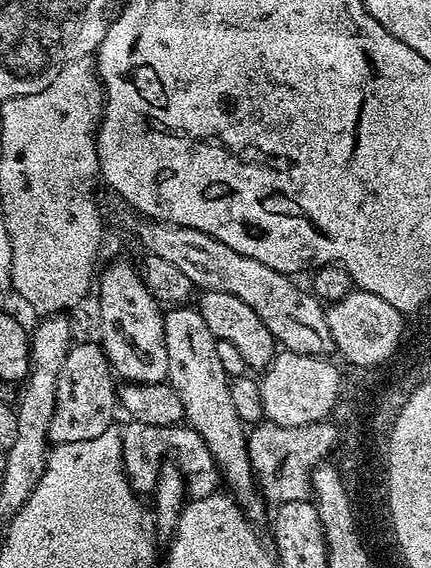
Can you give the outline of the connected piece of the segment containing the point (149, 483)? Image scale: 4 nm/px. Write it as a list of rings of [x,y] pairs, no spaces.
[[[134,419],[126,423],[127,425],[122,426],[120,430],[123,468],[132,489],[138,494],[150,494],[154,490],[159,468],[168,449],[175,455],[173,459],[183,473],[186,492],[193,499],[207,497],[216,492],[221,481],[219,470],[215,466],[215,459],[208,445],[197,435],[195,429],[187,425],[157,427]]]

